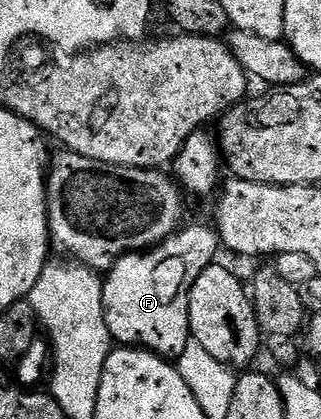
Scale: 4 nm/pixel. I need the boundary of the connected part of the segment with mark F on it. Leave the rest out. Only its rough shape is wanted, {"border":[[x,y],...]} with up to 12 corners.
{"border":[[205,223],[182,226],[104,276],[110,336],[178,357],[191,289],[218,258]]}

